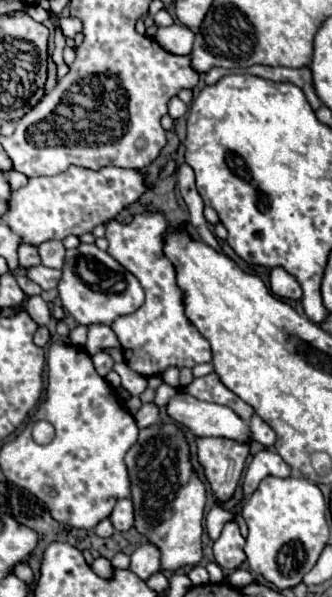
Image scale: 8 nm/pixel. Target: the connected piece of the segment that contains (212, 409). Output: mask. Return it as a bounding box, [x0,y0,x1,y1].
[166,393,250,441]

